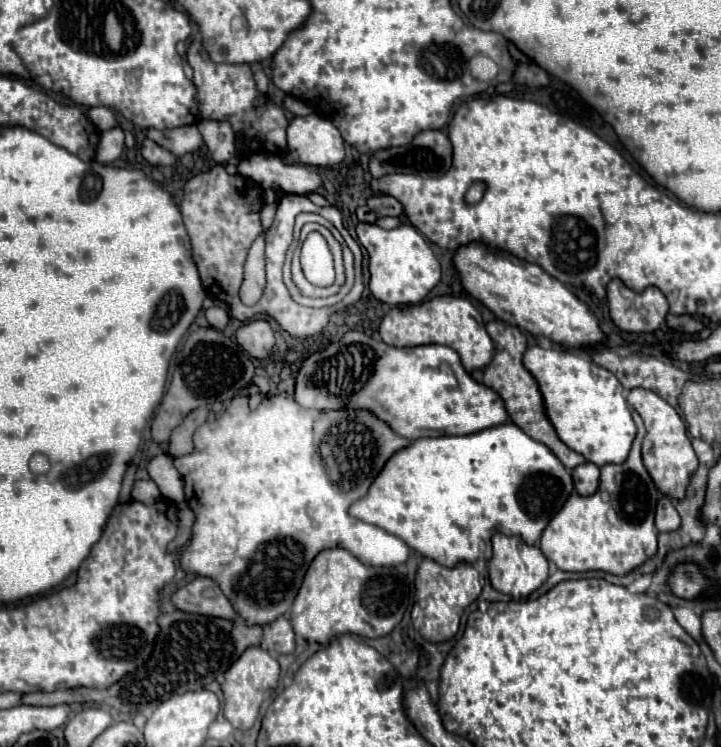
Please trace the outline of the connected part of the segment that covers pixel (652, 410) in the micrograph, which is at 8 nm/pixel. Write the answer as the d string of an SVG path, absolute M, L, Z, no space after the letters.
M634 388L628 394L628 404L634 410L638 410L638 414L644 420L646 438L644 438L644 444L642 444L642 458L644 458L646 470L650 472L656 488L668 498L682 500L684 492L686 492L686 486L690 482L690 476L698 468L698 458L696 458L696 452L692 450L688 434L686 434L684 420L678 416L678 412L664 398L660 398L652 390Z

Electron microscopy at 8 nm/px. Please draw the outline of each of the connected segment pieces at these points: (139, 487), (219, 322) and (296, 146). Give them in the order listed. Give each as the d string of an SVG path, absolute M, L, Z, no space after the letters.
M140 480L134 484L131 497L135 501L150 505L160 498L160 490L152 480Z
M208 310L208 320L210 320L214 330L224 330L228 324L228 316L220 310Z
M316 114L298 116L288 126L288 148L298 164L334 166L346 156L340 130Z

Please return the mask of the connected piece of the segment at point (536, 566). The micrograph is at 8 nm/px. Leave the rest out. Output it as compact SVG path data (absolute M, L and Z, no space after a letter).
M496 532L492 536L492 548L494 548L494 554L488 562L488 574L490 574L490 584L498 592L508 594L512 598L526 598L528 594L538 590L546 582L548 560L546 560L546 556L542 554L540 548L528 546L528 544L522 542L522 538L506 536L502 532Z

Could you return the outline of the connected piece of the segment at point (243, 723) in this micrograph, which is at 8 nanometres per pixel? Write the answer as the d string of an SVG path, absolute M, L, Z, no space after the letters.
M254 646L248 648L226 672L226 680L222 684L224 692L224 716L230 720L230 724L238 730L250 730L254 726L254 720L260 712L262 702L270 696L270 692L278 686L280 678L280 666L276 658L272 658L264 648Z

